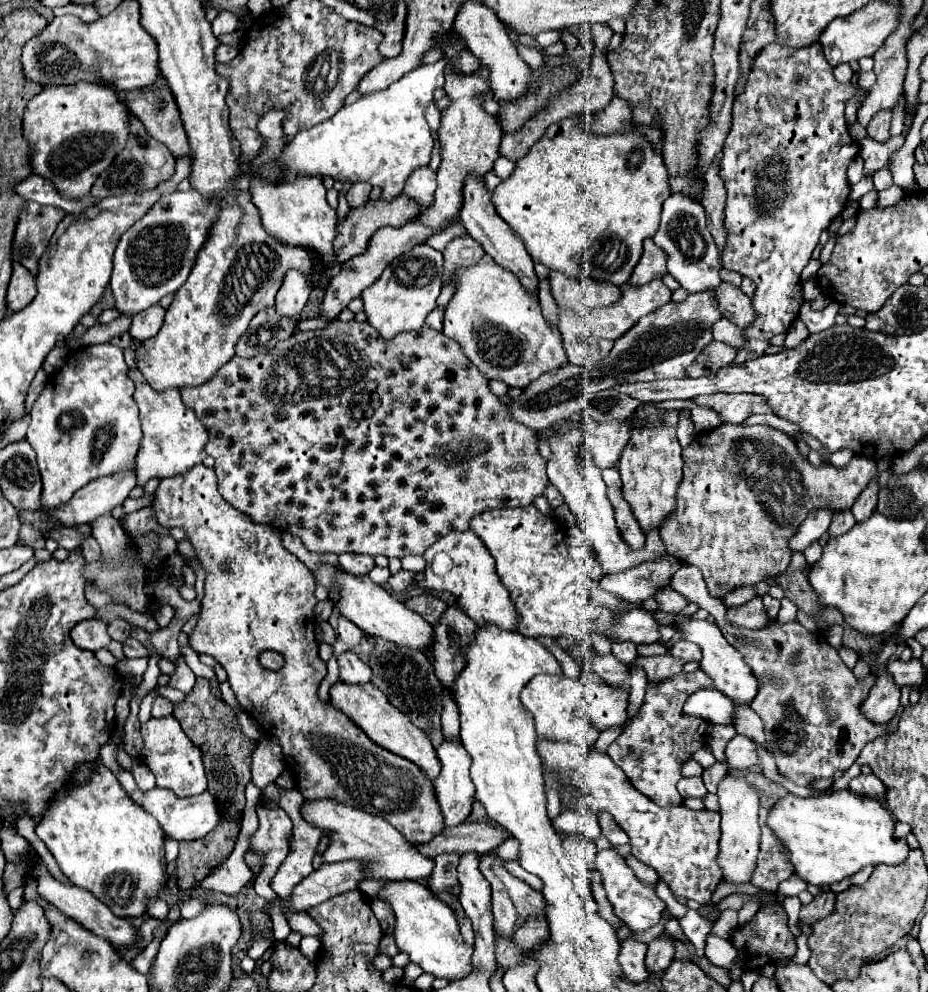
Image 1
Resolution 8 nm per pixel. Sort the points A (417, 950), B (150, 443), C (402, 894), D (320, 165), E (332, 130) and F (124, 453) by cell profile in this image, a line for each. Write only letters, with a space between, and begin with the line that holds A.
A C
B
D E
F

